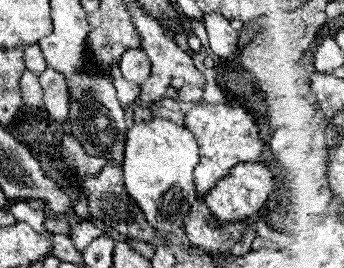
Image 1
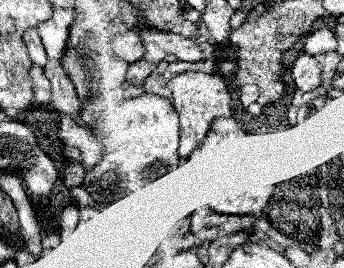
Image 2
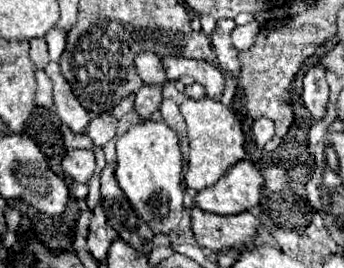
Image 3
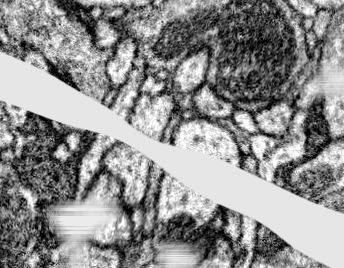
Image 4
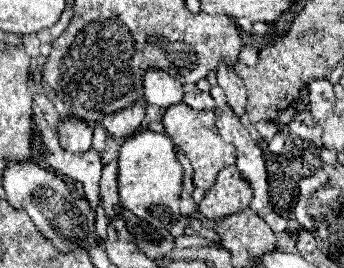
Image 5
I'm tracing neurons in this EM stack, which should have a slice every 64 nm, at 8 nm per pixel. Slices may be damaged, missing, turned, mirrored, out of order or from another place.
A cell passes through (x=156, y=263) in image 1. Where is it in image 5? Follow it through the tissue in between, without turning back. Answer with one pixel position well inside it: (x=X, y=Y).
(x=149, y=172)

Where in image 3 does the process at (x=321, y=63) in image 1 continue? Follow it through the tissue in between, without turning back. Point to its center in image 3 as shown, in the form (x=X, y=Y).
(x=335, y=59)

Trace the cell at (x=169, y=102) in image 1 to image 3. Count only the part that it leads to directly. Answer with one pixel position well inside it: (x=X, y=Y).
(x=171, y=113)

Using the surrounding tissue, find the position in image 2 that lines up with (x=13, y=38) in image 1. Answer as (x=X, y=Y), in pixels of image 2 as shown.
(x=9, y=23)

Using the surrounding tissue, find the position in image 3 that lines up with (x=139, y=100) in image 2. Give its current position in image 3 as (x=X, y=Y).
(x=152, y=123)

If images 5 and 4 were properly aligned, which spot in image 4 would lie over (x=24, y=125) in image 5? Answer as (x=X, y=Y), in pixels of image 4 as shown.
(x=329, y=117)

